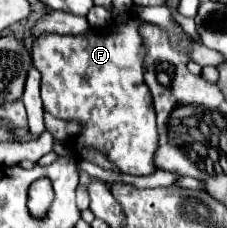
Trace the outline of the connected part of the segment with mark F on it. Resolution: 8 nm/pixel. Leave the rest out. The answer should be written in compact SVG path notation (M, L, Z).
M132 17L124 25L108 25L98 31L92 29L92 33L88 33L86 37L42 33L32 45L32 61L42 73L40 89L44 109L58 119L78 119L84 125L84 131L74 139L76 145L92 145L100 149L114 165L118 165L122 173L152 175L156 171L154 153L158 151L158 133L150 89L142 79L144 47L142 37L138 33L138 25L140 19Z

